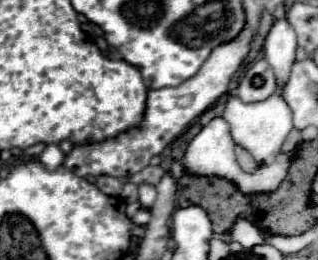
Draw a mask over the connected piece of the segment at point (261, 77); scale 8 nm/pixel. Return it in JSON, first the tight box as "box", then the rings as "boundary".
{"box":[237,60,277,102],"boundary":[[[265,60],[253,62],[245,76],[239,82],[237,96],[245,102],[261,102],[267,100],[271,94],[275,94],[277,88],[277,78],[273,76],[273,68]]]}

